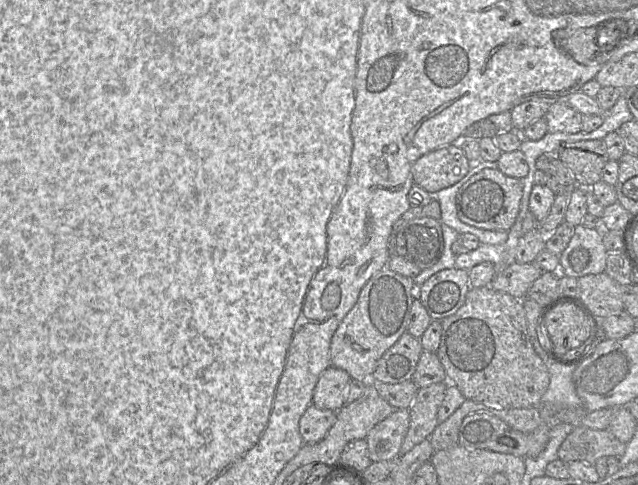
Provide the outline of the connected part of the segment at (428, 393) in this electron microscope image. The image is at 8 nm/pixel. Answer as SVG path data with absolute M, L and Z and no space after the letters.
M435 383L419 388L409 408L410 426L401 446L400 455L408 453L417 444L429 439L439 424L438 411L445 398L446 383Z

